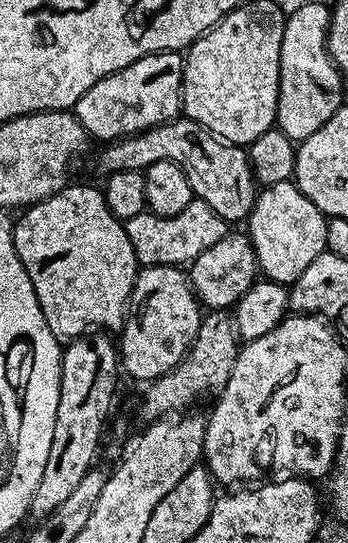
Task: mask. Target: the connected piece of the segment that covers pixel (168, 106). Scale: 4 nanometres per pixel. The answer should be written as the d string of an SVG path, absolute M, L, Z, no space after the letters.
M181 52L172 53L150 53L146 57L136 59L128 67L100 79L100 83L93 85L74 104L72 110L78 118L87 134L91 138L99 137L99 142L109 143L120 137L133 137L135 133L142 133L145 129L152 129L156 125L163 125L166 121L172 121L179 116L182 107L182 62L184 60Z

